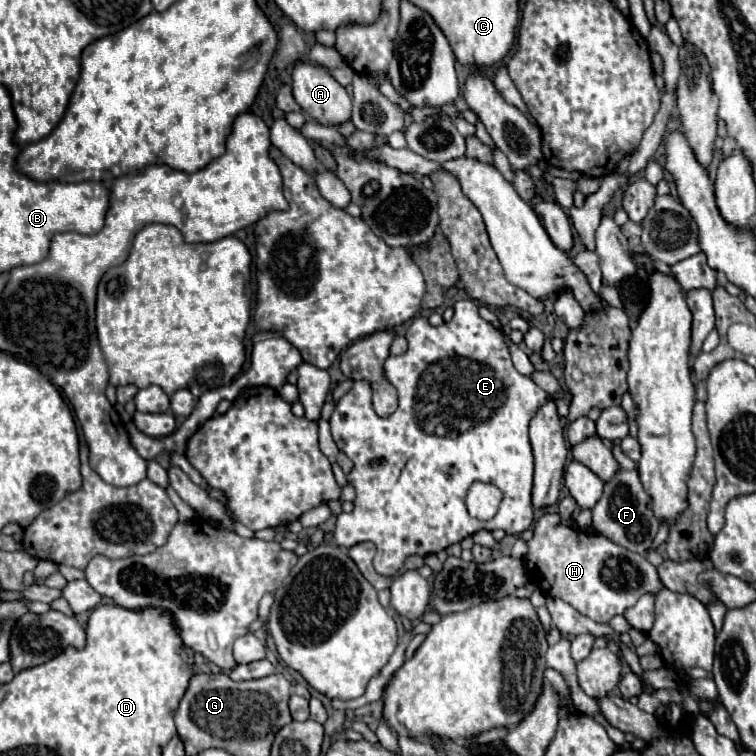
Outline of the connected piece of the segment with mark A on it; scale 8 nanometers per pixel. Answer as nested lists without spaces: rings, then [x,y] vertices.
[[[296,62],[292,68],[292,94],[294,100],[306,110],[312,118],[316,118],[320,124],[342,124],[350,120],[352,112],[352,98],[346,92],[346,88],[324,68],[318,64],[308,64],[308,62]]]

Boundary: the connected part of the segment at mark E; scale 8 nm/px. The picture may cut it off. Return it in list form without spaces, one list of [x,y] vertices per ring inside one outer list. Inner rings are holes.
[[[474,300],[456,302],[454,318],[442,326],[430,326],[426,316],[416,316],[406,330],[406,340],[408,350],[400,356],[388,356],[384,362],[384,376],[400,396],[398,410],[390,418],[372,414],[368,382],[358,380],[336,404],[330,418],[336,446],[354,462],[348,482],[356,488],[354,510],[350,514],[340,514],[336,520],[334,544],[352,548],[364,540],[374,542],[378,550],[374,568],[384,576],[394,576],[410,554],[434,554],[482,528],[502,528],[506,534],[514,536],[532,524],[534,458],[528,442],[528,424],[536,414],[536,408],[540,408],[540,404],[548,398],[542,388],[514,368],[502,334],[480,318],[478,304]],[[370,460],[382,462],[370,466]],[[478,480],[498,486],[504,494],[496,518],[488,522],[474,520],[464,504],[470,484]]]

